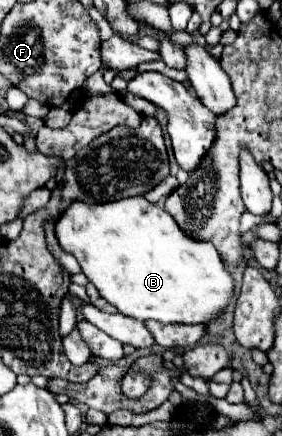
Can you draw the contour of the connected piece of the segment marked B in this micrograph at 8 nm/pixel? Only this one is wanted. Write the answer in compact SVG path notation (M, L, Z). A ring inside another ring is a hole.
M143 196L105 204L73 200L69 208L57 218L55 236L59 246L77 258L83 274L99 290L101 298L115 306L117 312L135 320L159 320L163 324L203 324L221 314L231 298L233 280L213 244L187 240L173 216Z

